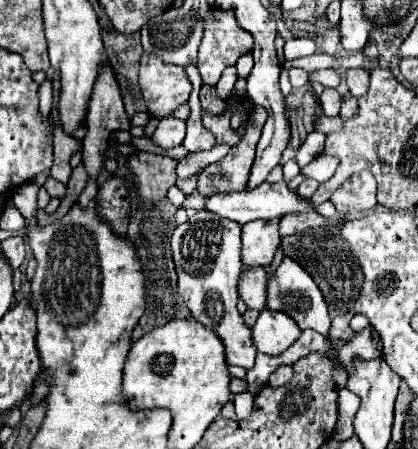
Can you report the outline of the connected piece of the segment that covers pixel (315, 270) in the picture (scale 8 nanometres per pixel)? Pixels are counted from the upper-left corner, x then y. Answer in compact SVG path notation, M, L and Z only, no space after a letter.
M325 227L305 229L303 233L295 233L283 239L283 253L287 253L301 267L305 267L305 271L313 277L313 281L325 295L331 317L331 339L351 339L353 329L349 327L349 321L355 315L355 297L359 295L359 289L363 285L363 271L359 269L359 263L355 261L351 249L347 249L347 245L343 249L343 237L331 233Z

